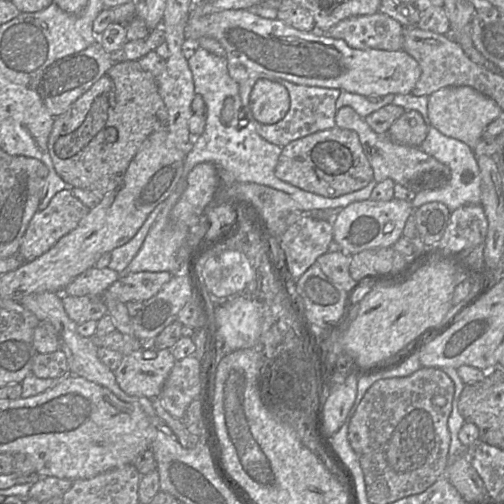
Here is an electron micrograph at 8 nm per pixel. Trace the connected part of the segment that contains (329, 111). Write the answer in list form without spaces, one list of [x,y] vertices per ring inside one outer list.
[[[249,78],[245,81],[238,83],[239,96],[242,103],[242,110],[247,120],[255,128],[255,131],[266,141],[280,147],[284,147],[292,141],[306,137],[313,133],[329,130],[335,126],[335,103],[340,95],[341,90],[333,88],[311,87],[305,85],[294,84],[283,79],[274,79],[283,85],[290,97],[290,108],[286,116],[276,124],[266,125],[256,121],[249,108],[250,93],[257,78]]]

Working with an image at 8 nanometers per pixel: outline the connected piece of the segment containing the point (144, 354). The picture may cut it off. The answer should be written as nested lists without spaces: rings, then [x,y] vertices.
[[[146,343],[141,349],[124,356],[118,368],[114,371],[119,387],[129,396],[137,398],[158,398],[164,383],[176,360],[171,349],[159,350]]]

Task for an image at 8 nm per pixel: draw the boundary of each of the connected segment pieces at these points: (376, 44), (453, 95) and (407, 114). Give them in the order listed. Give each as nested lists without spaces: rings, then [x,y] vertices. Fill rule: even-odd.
[[[377,12],[344,19],[324,34],[342,39],[354,49],[400,51],[403,50],[403,31],[398,21]]]
[[[449,86],[435,91],[428,98],[427,112],[431,125],[443,135],[457,139],[475,149],[486,127],[503,110],[495,100],[469,86]]]
[[[415,110],[405,111],[390,126],[387,135],[395,142],[410,147],[420,147],[427,137],[428,126]]]

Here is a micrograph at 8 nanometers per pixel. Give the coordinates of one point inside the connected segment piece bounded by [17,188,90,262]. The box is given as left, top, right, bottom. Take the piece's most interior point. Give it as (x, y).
(64, 212)

